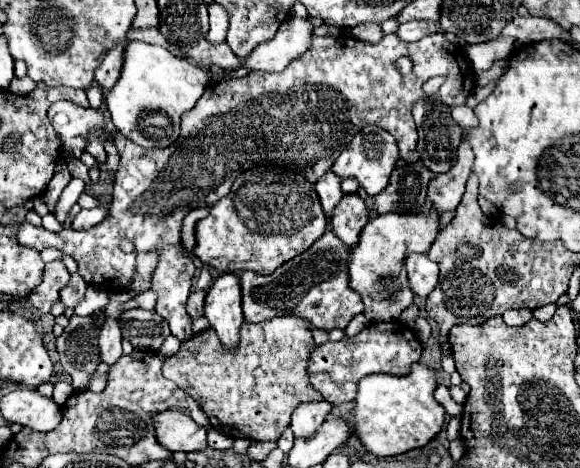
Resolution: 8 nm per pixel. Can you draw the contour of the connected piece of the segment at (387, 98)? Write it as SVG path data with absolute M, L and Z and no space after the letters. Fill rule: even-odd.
M391 33L381 39L381 43L371 45L367 41L359 41L351 35L339 35L339 37L313 37L313 47L293 61L285 71L281 73L249 73L241 79L227 79L219 81L217 85L211 85L203 93L203 97L197 101L197 105L187 111L181 117L181 137L175 141L175 147L167 149L143 149L135 145L133 141L125 139L119 131L113 137L113 143L119 151L119 169L115 173L115 191L113 191L113 203L109 207L109 215L87 231L75 231L75 229L63 229L59 233L51 233L43 227L33 227L31 223L21 223L17 239L25 247L33 247L37 251L45 247L55 247L63 251L65 255L71 255L79 265L79 275L85 279L87 285L105 285L103 289L115 289L117 293L127 287L135 273L135 255L141 251L159 251L159 265L153 275L153 291L159 293L157 297L157 313L169 321L171 333L179 341L187 341L193 337L191 331L191 317L185 311L185 301L191 291L191 279L195 273L195 265L189 259L189 255L181 253L179 245L179 233L181 233L181 221L183 217L203 205L213 205L221 197L225 197L231 191L231 185L235 179L257 165L279 165L287 169L297 169L297 173L303 173L305 179L311 183L319 181L321 175L325 175L339 153L349 145L349 141L365 127L365 125L379 125L381 129L389 131L397 145L399 145L399 157L405 163L419 161L417 157L417 127L411 117L411 107L417 99L425 99L423 83L435 75L445 77L443 87L435 93L439 101L445 105L463 105L469 97L471 77L473 69L469 59L463 55L459 47L449 43L445 35L429 35L421 41L407 43L399 39L399 35ZM407 57L413 63L413 71L409 75L401 75L395 69L395 61ZM123 239L129 239L135 245L135 251L125 253L121 251L119 243Z

